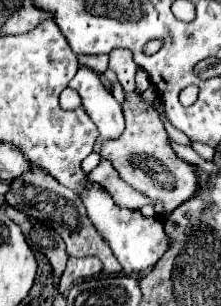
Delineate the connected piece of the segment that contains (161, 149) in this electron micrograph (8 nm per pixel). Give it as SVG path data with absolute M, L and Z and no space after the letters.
M114 49L110 53L110 69L116 73L118 81L122 83L122 87L126 91L126 101L128 101L126 109L124 109L126 129L118 139L114 139L110 143L102 143L100 155L112 161L114 169L120 173L120 177L130 187L134 187L136 191L140 191L142 195L146 195L150 199L160 201L166 211L174 211L174 207L178 207L178 203L184 203L196 191L196 173L168 145L168 135L164 131L162 121L156 115L154 103L148 105L142 101L142 96L134 96L132 93L135 90L136 73L140 69L136 65L136 61L132 59L132 51Z

